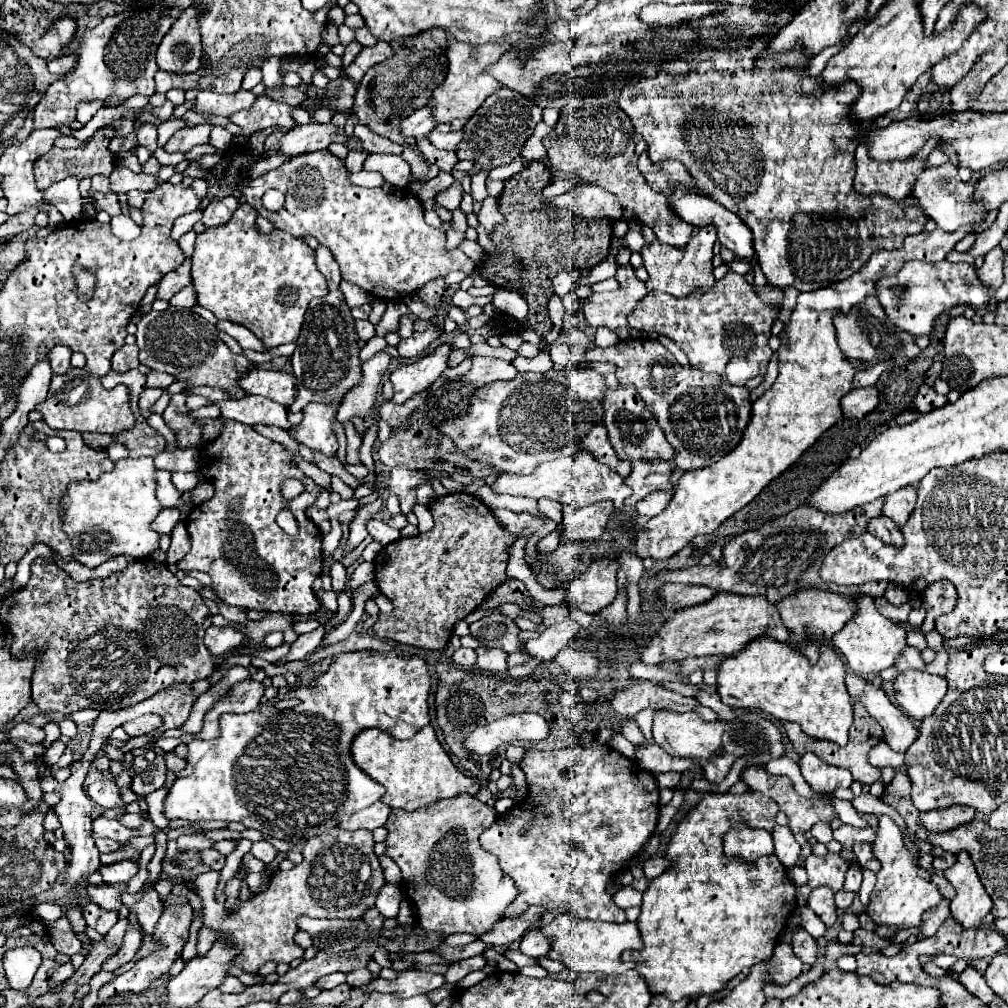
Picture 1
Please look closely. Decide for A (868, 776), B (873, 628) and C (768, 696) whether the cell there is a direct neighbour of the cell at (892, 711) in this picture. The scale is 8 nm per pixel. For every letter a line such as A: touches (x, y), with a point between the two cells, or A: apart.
A: touches (871, 717)
B: touches (858, 674)
C: touches (846, 686)

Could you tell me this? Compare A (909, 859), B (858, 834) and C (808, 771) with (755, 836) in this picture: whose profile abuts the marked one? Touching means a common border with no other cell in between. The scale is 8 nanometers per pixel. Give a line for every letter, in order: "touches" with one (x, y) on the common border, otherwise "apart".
A: apart
B: apart
C: apart

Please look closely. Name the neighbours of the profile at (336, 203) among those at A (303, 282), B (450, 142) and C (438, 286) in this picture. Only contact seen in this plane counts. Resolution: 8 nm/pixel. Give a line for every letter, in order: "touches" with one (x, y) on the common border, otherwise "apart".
A: touches (289, 233)
B: apart
C: touches (427, 282)

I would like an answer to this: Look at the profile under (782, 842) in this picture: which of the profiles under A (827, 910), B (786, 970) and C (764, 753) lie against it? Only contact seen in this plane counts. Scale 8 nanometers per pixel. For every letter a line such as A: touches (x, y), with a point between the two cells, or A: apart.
A: apart
B: apart
C: apart

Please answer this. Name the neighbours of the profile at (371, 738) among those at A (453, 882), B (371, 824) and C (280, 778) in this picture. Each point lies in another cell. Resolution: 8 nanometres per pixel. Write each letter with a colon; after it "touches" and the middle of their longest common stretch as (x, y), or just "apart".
A: touches (433, 801)
B: touches (386, 804)
C: touches (387, 733)

